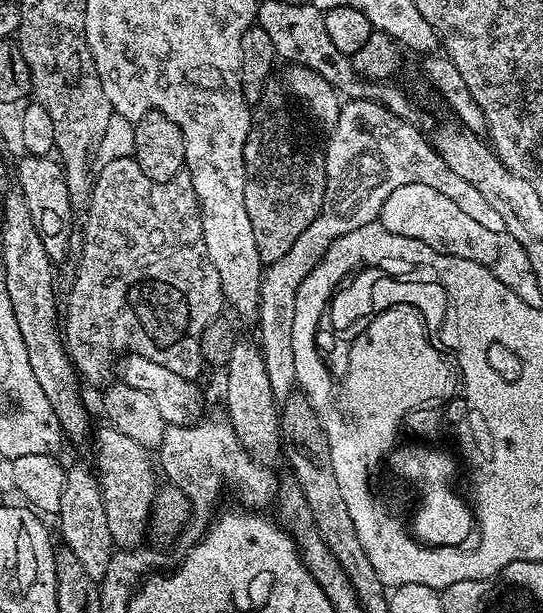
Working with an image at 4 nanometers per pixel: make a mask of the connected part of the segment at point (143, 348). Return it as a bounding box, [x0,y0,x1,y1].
[64,156,224,386]

